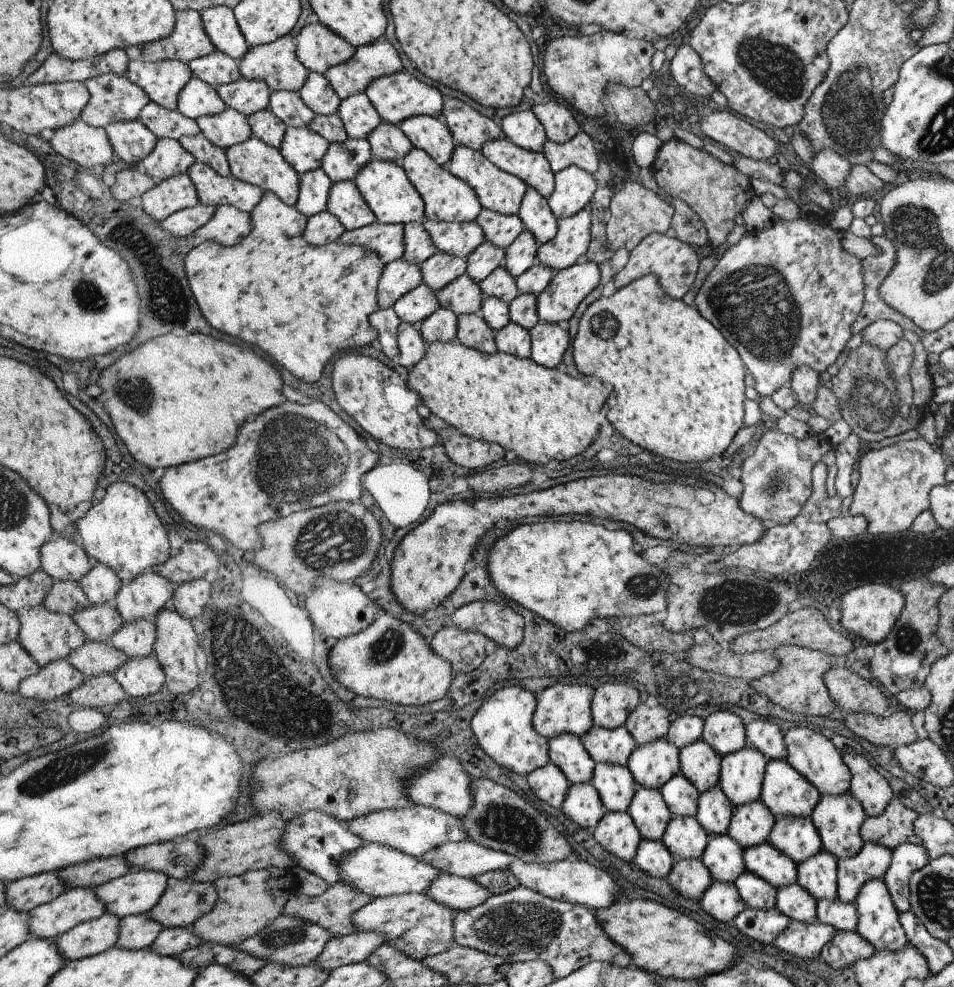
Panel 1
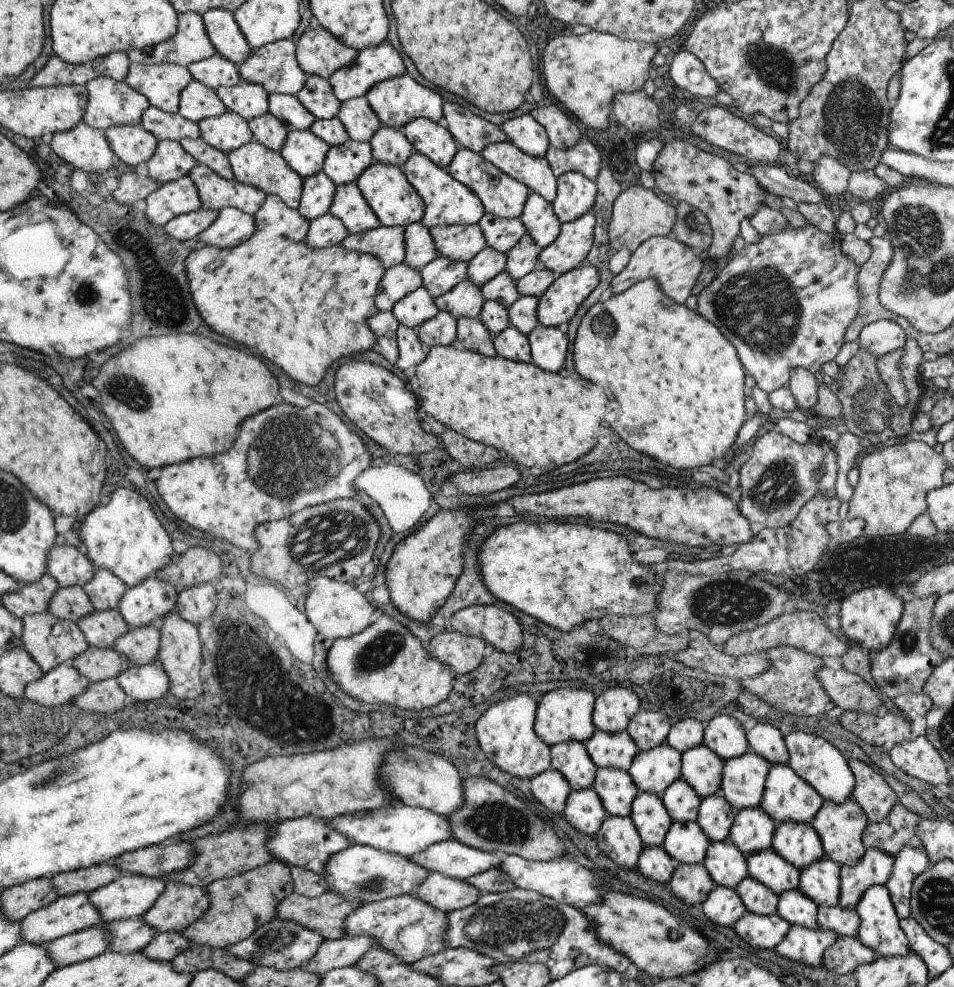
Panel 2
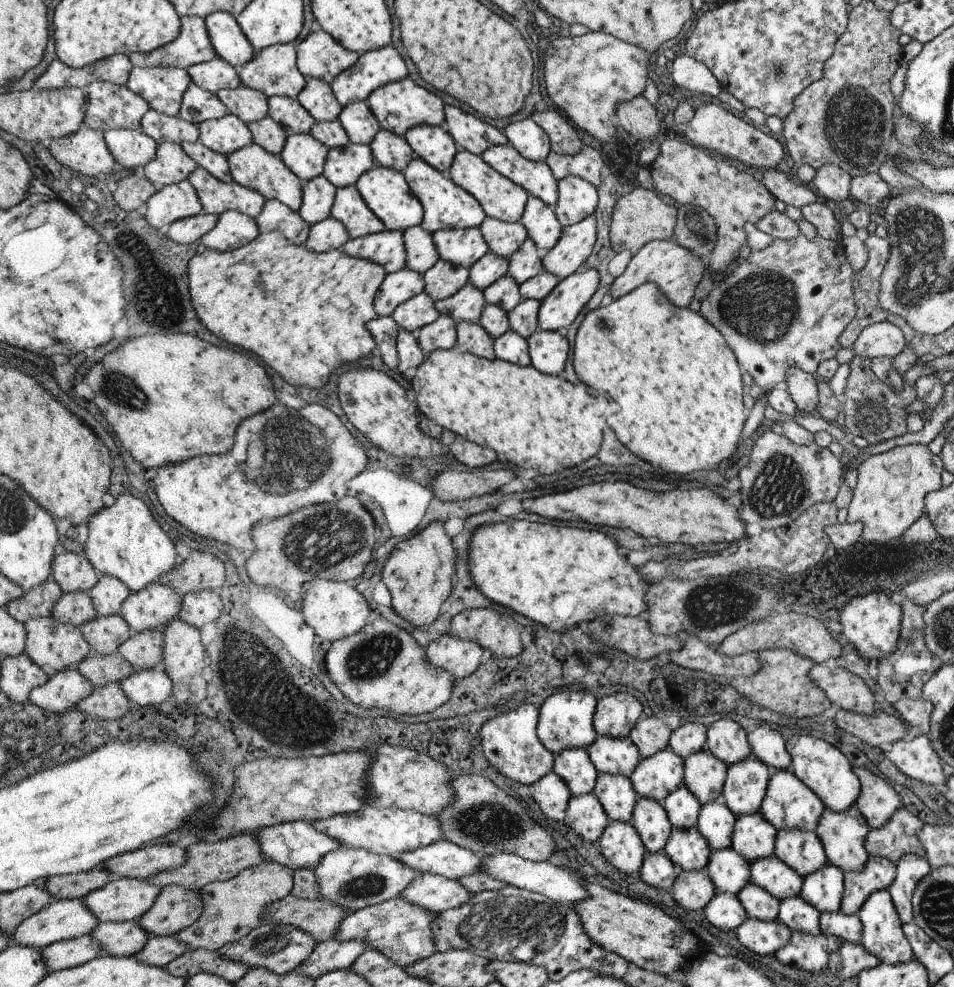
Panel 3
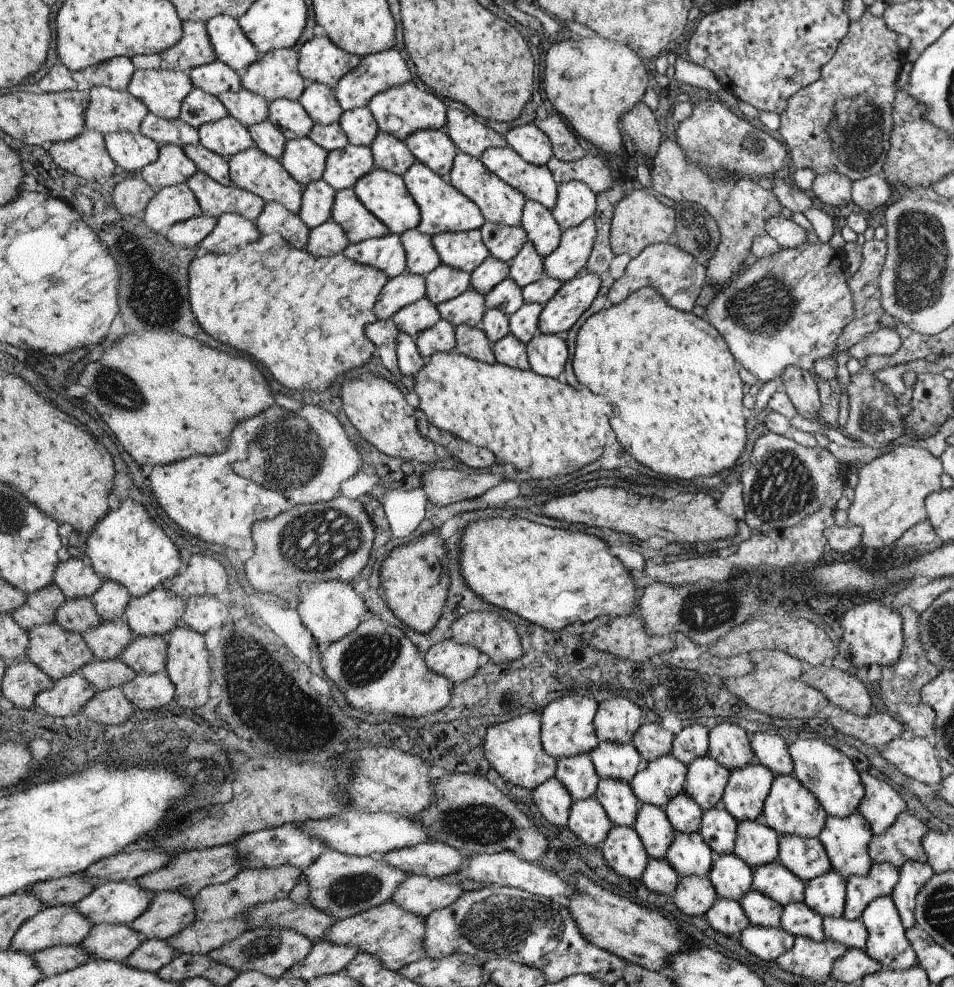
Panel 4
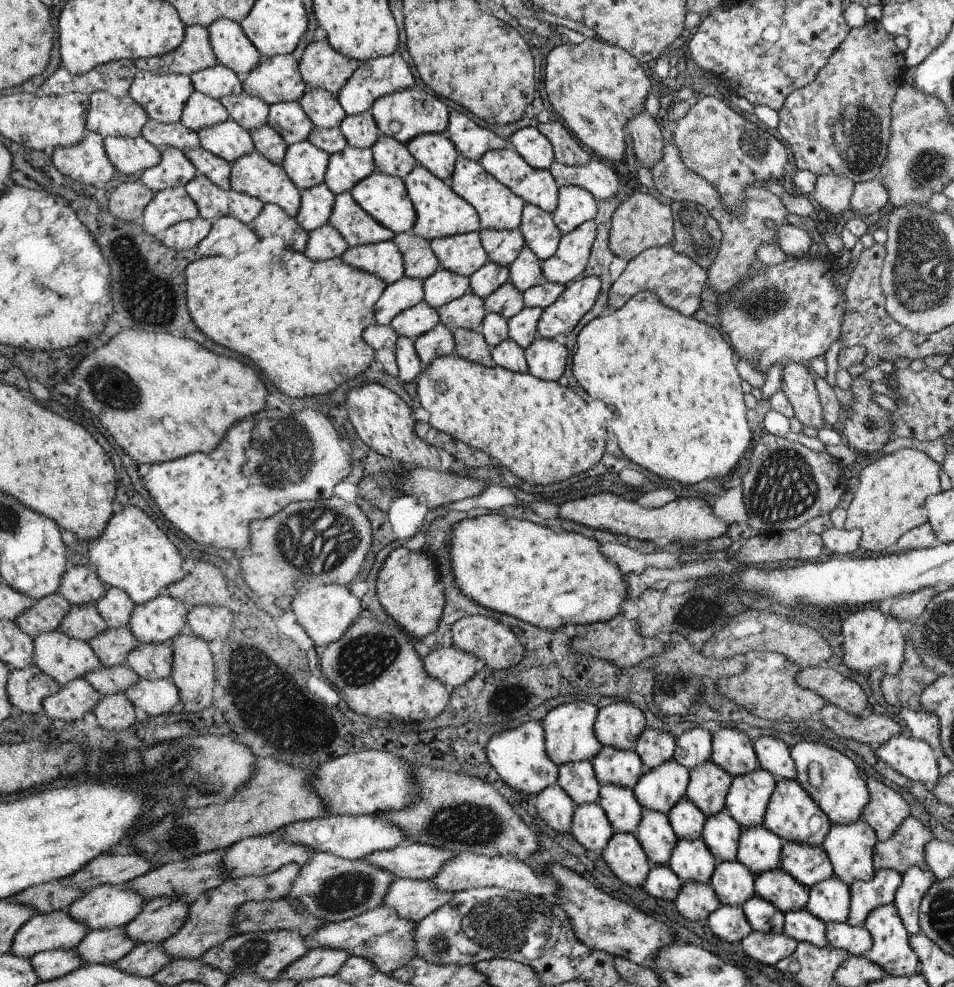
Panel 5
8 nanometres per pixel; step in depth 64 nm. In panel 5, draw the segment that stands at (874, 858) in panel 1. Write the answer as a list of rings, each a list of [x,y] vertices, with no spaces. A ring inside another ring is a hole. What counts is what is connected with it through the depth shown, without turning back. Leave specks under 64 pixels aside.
[[[877,868],[875,876],[869,880],[853,880],[849,886],[851,892],[851,908],[847,908],[845,924],[863,926],[867,920],[867,912],[879,904],[893,904],[893,894],[899,886],[901,874],[891,868]]]

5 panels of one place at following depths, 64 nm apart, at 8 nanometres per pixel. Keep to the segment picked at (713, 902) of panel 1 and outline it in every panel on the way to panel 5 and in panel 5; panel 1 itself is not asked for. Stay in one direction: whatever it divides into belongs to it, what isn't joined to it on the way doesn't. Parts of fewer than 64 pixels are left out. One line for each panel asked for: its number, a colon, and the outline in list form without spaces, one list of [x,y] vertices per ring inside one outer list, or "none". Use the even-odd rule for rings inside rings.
2: [[[715,886],[711,890],[707,900],[701,904],[701,910],[711,922],[729,928],[733,928],[733,924],[747,912],[737,890],[723,888],[723,886]]]
3: [[[719,894],[711,898],[711,902],[703,908],[705,920],[721,930],[735,930],[747,920],[747,912],[741,900],[735,894]]]
4: [[[717,898],[717,902],[705,912],[705,918],[713,930],[727,936],[741,934],[749,926],[743,906],[735,900],[725,900],[725,898]]]
5: [[[719,904],[719,908],[707,916],[707,924],[709,930],[725,942],[741,942],[743,936],[751,932],[751,924],[747,922],[743,908],[731,904]]]

